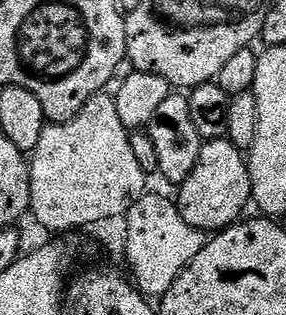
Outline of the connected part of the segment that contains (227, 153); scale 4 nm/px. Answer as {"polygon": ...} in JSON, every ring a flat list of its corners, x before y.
{"polygon":[[227,137,207,140,198,153,194,173,190,173,190,177,179,184,178,206,182,221,205,233,219,233,237,222,251,203,252,182,245,152,238,150]]}

